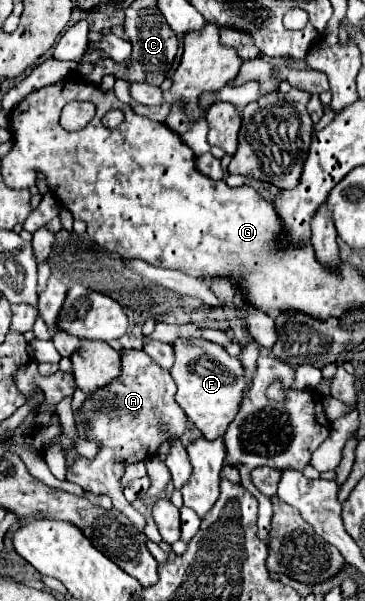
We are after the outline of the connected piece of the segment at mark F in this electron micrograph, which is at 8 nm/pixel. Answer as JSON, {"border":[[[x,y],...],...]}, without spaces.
{"border":[[[177,338],[171,346],[175,350],[175,364],[169,372],[177,386],[175,402],[201,430],[203,438],[221,438],[227,426],[233,422],[235,414],[239,412],[239,402],[245,388],[241,362],[229,356],[223,346],[213,344],[205,338]]]}

